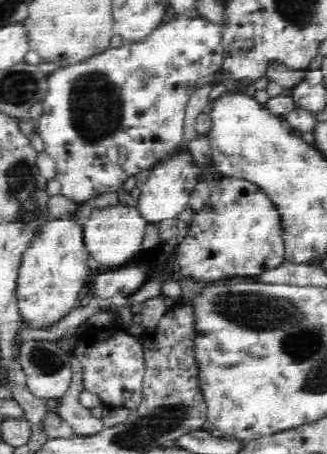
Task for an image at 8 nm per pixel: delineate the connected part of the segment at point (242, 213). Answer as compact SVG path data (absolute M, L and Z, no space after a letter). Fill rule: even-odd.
M221 174L187 227L177 261L180 272L196 281L260 276L286 262L280 214L272 198L252 181Z

